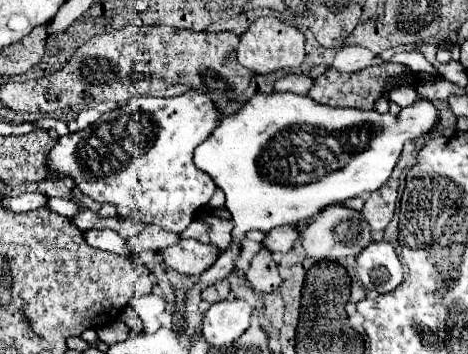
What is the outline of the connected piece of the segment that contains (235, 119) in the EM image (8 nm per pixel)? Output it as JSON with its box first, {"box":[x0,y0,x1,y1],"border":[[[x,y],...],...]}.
{"box":[185,91,439,337],"border":[[[291,91],[283,93],[255,93],[249,101],[241,105],[239,111],[223,117],[219,123],[219,129],[207,137],[197,149],[195,149],[195,165],[203,169],[205,173],[213,175],[213,181],[217,181],[217,187],[225,193],[225,207],[231,213],[233,219],[233,241],[226,251],[219,255],[219,259],[211,265],[209,271],[205,271],[199,279],[199,283],[193,287],[193,291],[187,297],[185,313],[189,327],[185,329],[185,335],[191,337],[193,333],[199,333],[201,329],[201,315],[197,309],[197,303],[201,301],[201,291],[209,283],[217,283],[225,279],[234,269],[234,262],[241,255],[241,241],[245,239],[247,231],[263,231],[269,233],[273,227],[287,225],[287,223],[299,223],[315,215],[319,209],[323,209],[329,203],[345,201],[357,195],[369,195],[383,187],[387,179],[391,177],[391,171],[403,151],[403,145],[411,139],[419,139],[439,123],[439,111],[429,101],[415,101],[409,107],[401,109],[399,117],[393,117],[391,113],[377,113],[377,111],[361,111],[361,109],[333,109],[327,105],[317,103],[309,95],[299,95]]]}

